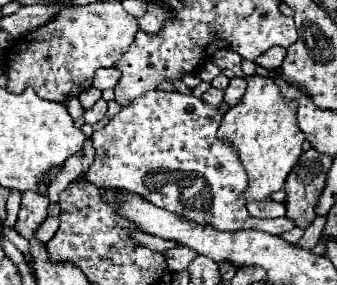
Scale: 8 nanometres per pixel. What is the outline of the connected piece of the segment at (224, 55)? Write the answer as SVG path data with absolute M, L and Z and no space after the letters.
M226 48L217 50L210 61L221 69L233 71L238 77L245 77L241 69L241 60L242 58L238 53Z

